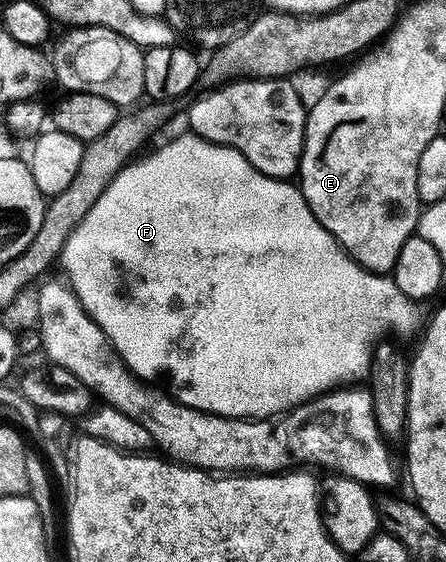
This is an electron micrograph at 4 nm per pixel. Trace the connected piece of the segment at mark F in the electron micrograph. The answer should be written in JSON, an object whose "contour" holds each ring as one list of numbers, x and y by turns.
{"contour":[[194,133,186,134,181,136,180,139,173,140,172,143,165,144,164,147,157,148,152,155,144,154,142,157,136,158,134,161,128,163,123,170,116,173,114,181,107,186,105,193,101,193,101,197,97,197,93,209,89,209,89,213,85,213,81,225,77,225,77,229,73,229,73,233,67,238,67,244,63,246,61,267,63,263,64,269,67,270,68,276,66,275,66,278,77,293,81,305,90,313,92,321,103,331,104,340,110,346,114,347,119,358,127,364,132,376,138,377,143,381,148,381,147,379,153,378,154,375,168,375,171,378,172,385,179,390,177,399,183,406,191,407,195,411,205,411,209,415,223,415,226,419,265,419,268,417,278,417,290,411,292,407,299,407,302,403,308,403,310,399,314,399,315,396,323,394,324,391,338,388,340,385,346,384,351,380,362,380,359,378,362,375,364,378,370,372,371,355,375,352,375,345,380,342,382,336,379,334,382,331,389,330,390,327,397,326,402,319,409,318,414,313,416,304,412,300,407,299,405,293,401,293,401,289,397,289,394,278,388,277,387,275,376,275,374,271,366,271,362,265,356,263,343,250,343,246,323,228,321,221,317,221,317,217,313,217,313,209,309,209,303,192,299,190,294,182,262,175,240,151,235,151,232,147,223,147,219,143,211,143,207,139,199,138]]}

